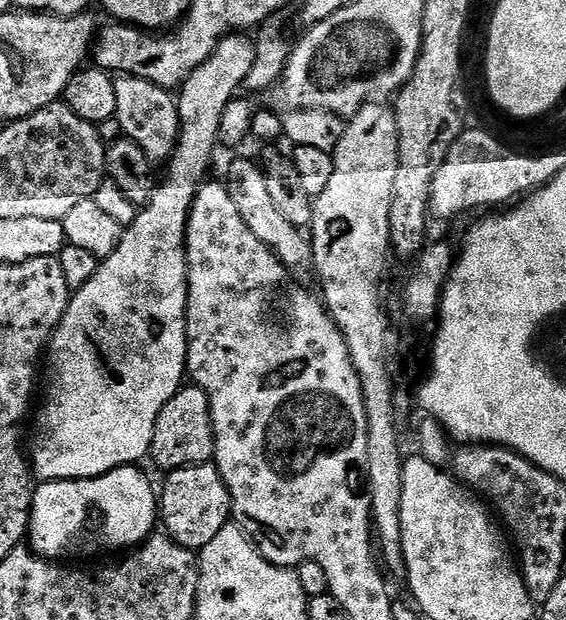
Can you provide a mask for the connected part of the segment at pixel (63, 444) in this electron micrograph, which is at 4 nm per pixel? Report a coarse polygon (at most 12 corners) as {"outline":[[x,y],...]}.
{"outline":[[257,49],[181,84],[151,201],[47,348],[38,480],[150,454],[187,379],[189,210]]}

